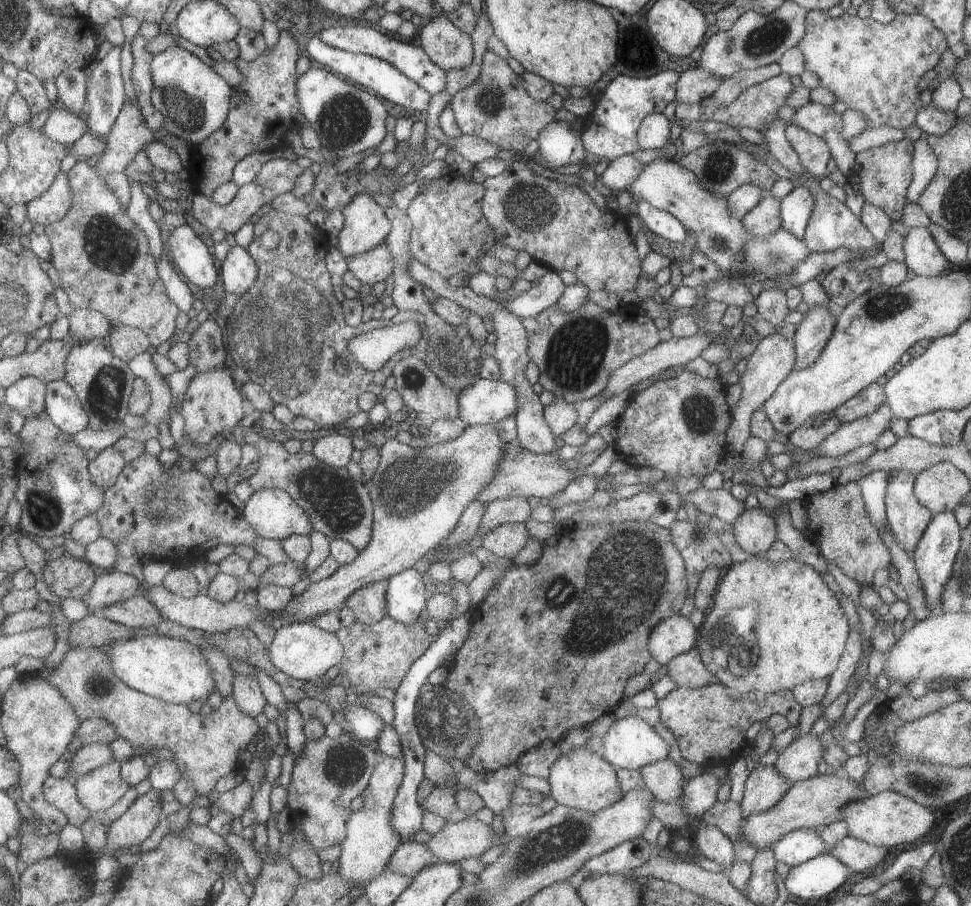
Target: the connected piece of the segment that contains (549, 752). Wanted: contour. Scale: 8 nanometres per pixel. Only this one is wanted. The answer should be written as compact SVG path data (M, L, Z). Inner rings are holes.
M543 741L526 750L515 763L522 775L547 779L550 766L559 754L559 742Z

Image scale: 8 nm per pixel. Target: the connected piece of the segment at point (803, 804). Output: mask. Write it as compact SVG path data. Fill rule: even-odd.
M817 773L811 778L795 781L785 791L779 802L769 810L755 813L743 819L742 833L746 845L755 845L757 849L771 846L784 834L797 829L818 830L832 822L842 820L841 807L848 802L869 796L861 783L847 778L839 778L832 773Z

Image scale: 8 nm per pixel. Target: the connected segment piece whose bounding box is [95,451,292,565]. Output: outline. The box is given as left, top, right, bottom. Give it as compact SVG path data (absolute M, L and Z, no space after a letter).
M145 451L134 461L128 462L116 484L106 490L105 504L95 514L102 526L101 536L112 540L117 545L120 555L126 557L137 554L140 562L149 559L177 565L186 559L192 561L199 557L205 558L207 552L219 544L231 544L234 547L251 545L259 555L272 560L273 565L285 564L292 560L281 541L263 538L244 518L242 510L227 502L227 499L215 490L212 480L204 475L202 470L197 471L197 464L201 460L190 461L192 467L189 471L179 466L179 460L170 469L165 469L156 455Z

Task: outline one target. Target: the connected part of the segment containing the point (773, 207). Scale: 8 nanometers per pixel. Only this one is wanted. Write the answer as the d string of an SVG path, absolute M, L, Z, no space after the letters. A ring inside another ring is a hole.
M768 194L744 214L740 221L746 233L752 237L766 237L782 226L779 209L780 199Z

